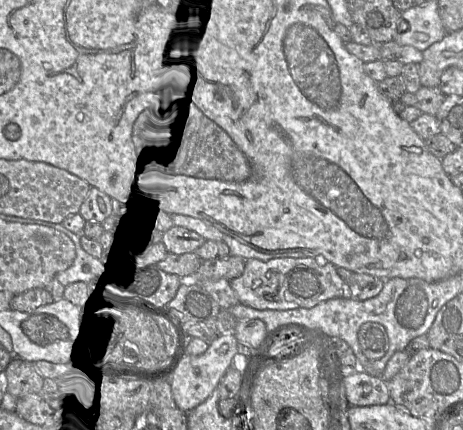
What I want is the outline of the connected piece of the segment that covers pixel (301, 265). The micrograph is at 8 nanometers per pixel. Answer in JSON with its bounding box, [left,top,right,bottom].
[230,257,352,310]

